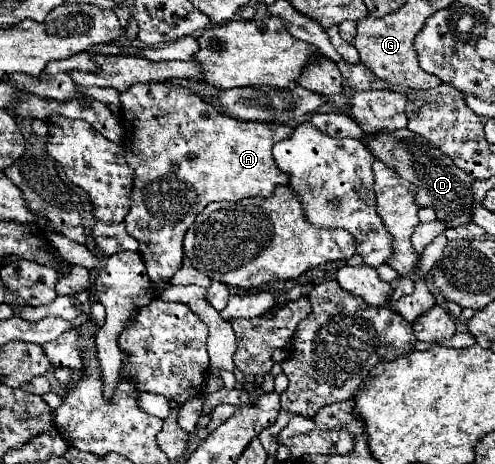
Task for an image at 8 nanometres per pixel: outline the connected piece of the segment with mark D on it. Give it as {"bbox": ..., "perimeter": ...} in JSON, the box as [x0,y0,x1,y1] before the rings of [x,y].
{"bbox":[363,129,477,227],"perimeter":[[[405,129],[397,131],[381,131],[373,137],[363,139],[369,151],[383,161],[389,169],[393,169],[401,179],[415,185],[415,203],[417,207],[431,207],[437,213],[437,221],[447,227],[461,227],[473,223],[473,205],[477,205],[473,197],[473,177],[459,169],[453,159],[433,147],[425,137]]]}

